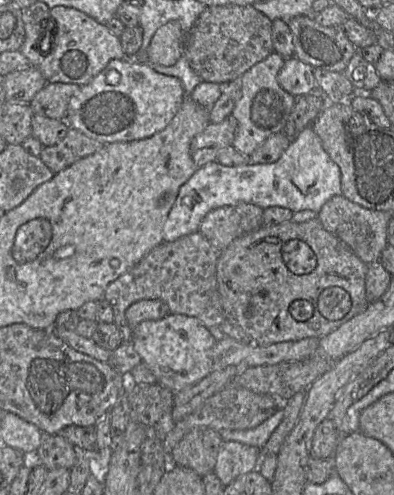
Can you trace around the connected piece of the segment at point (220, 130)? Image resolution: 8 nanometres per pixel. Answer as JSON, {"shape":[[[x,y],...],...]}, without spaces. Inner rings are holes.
{"shape":[[[231,115],[221,123],[208,123],[190,143],[191,157],[198,167],[215,161],[219,152],[232,145],[237,132],[237,121]]]}

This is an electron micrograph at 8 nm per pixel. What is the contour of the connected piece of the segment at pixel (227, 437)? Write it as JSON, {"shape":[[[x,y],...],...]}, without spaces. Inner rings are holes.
{"shape":[[[280,408],[270,418],[255,428],[248,430],[222,430],[220,434],[224,442],[235,441],[263,449],[282,419],[283,410]]]}

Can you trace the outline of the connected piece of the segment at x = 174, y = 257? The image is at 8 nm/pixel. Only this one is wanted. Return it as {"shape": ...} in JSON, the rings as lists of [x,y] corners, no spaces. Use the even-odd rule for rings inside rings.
{"shape":[[[199,231],[172,242],[162,242],[143,257],[133,268],[111,282],[103,299],[111,305],[113,323],[121,332],[123,342],[131,342],[133,329],[125,317],[127,308],[143,299],[164,301],[172,314],[192,316],[207,328],[219,326],[225,320],[216,276],[218,251]]]}

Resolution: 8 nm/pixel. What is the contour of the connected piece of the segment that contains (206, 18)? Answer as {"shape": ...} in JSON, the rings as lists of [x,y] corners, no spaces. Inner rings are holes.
{"shape":[[[252,5],[207,6],[184,41],[184,56],[207,82],[229,83],[274,52],[272,21]]]}

